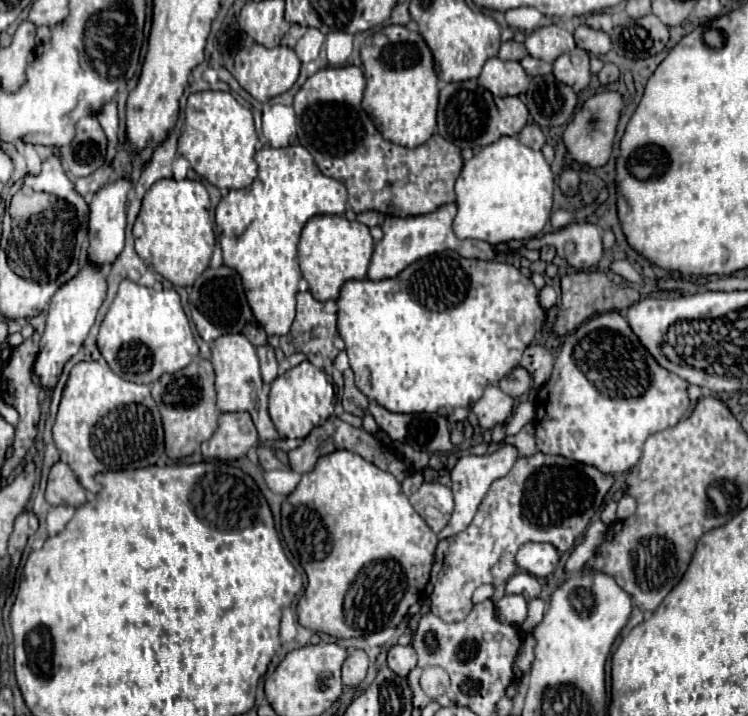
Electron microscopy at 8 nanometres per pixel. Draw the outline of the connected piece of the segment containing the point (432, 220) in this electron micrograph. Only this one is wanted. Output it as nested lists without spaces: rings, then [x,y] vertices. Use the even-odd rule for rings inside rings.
[[[444,204],[438,210],[422,216],[410,216],[410,218],[394,218],[388,216],[382,224],[384,238],[374,246],[374,254],[368,266],[368,278],[370,280],[384,280],[394,278],[398,272],[402,272],[406,266],[410,266],[414,260],[420,260],[422,256],[442,252],[442,250],[454,250],[460,256],[466,258],[480,258],[480,260],[494,260],[492,246],[482,240],[460,240],[452,232],[452,220],[456,216],[456,204]]]

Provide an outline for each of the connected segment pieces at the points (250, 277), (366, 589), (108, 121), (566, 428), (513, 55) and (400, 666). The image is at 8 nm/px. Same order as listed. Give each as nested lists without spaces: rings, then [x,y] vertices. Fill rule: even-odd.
[[[300,144],[288,146],[288,148],[262,148],[254,156],[258,164],[258,176],[252,182],[252,186],[242,190],[230,190],[226,198],[220,200],[216,206],[216,228],[220,234],[220,244],[224,252],[224,264],[234,268],[240,278],[242,286],[246,288],[246,300],[252,308],[254,318],[258,324],[266,330],[268,336],[284,336],[294,320],[296,312],[296,292],[298,282],[302,278],[298,268],[298,254],[296,246],[300,240],[300,232],[316,214],[344,214],[346,210],[346,186],[334,178],[324,176],[316,164],[314,158],[306,148]]]
[[[348,450],[320,456],[314,470],[302,474],[298,488],[282,502],[282,536],[288,550],[300,554],[300,564],[308,576],[304,596],[296,606],[298,622],[336,638],[370,636],[388,626],[398,626],[430,580],[438,544],[438,536],[402,494],[400,482],[390,472]],[[346,592],[350,594],[350,608],[344,614]]]
[[[116,102],[104,104],[102,110],[98,112],[98,122],[102,124],[106,136],[108,136],[108,160],[114,158],[114,148],[116,148],[116,134],[118,134],[118,110],[116,110]]]
[[[606,312],[606,314],[600,314],[596,318],[590,318],[586,324],[582,324],[576,332],[572,332],[570,336],[566,336],[564,344],[560,346],[558,350],[558,356],[556,356],[556,362],[554,362],[554,372],[550,376],[550,380],[546,382],[544,386],[544,400],[538,402],[536,406],[536,416],[538,416],[538,422],[536,422],[536,446],[540,452],[544,454],[558,454],[558,456],[564,456],[568,460],[574,460],[574,462],[582,462],[582,464],[590,464],[590,466],[596,466],[600,472],[604,474],[622,474],[626,470],[630,470],[638,460],[640,460],[640,454],[642,454],[642,446],[646,442],[646,438],[650,434],[656,434],[656,432],[662,432],[670,426],[674,426],[682,416],[684,412],[688,410],[688,382],[682,380],[680,376],[668,372],[666,368],[662,368],[650,354],[648,350],[640,344],[640,340],[636,338],[636,334],[630,330],[626,318],[620,314],[620,312]]]
[[[514,40],[502,42],[500,52],[498,52],[498,58],[500,58],[500,60],[518,60],[518,62],[520,62],[520,60],[526,58],[526,56],[528,56],[528,52],[526,52],[524,44],[514,42]]]
[[[392,646],[388,650],[388,668],[398,672],[398,676],[408,676],[408,672],[416,666],[416,652],[412,646]]]

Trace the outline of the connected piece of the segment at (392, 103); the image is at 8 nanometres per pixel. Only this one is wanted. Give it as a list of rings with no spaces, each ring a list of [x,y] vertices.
[[[384,26],[364,40],[360,58],[366,76],[362,108],[378,132],[384,140],[406,148],[424,144],[436,130],[438,78],[434,72],[432,54],[422,36],[418,32],[410,32],[406,26]]]

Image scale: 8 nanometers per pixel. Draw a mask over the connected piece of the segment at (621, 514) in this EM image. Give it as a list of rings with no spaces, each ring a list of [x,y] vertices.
[[[622,496],[622,500],[618,502],[618,518],[620,520],[624,520],[624,518],[628,518],[632,512],[636,510],[636,500],[634,498],[630,498],[630,496]]]

